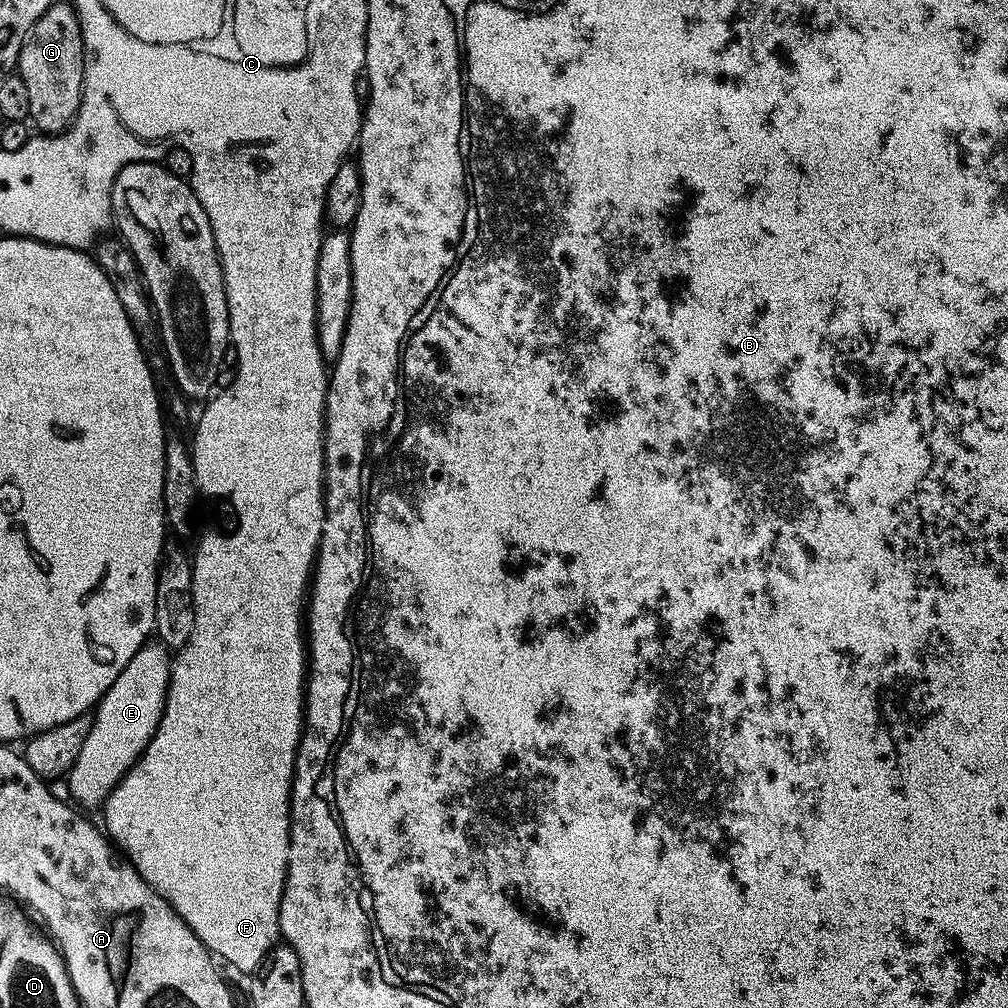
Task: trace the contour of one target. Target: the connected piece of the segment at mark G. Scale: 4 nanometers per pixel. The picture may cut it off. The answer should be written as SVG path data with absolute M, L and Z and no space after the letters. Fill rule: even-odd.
M53 3L52 8L46 10L44 17L34 26L34 30L30 30L20 51L18 75L23 82L26 82L30 97L30 120L34 128L36 123L37 133L58 136L67 132L76 120L76 115L80 113L80 107L84 101L84 39L80 15L71 3Z

